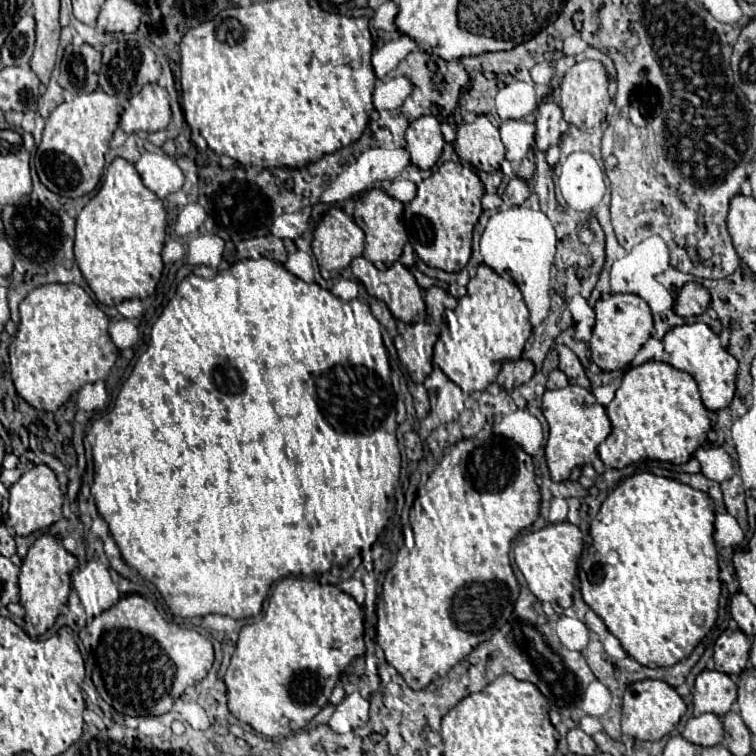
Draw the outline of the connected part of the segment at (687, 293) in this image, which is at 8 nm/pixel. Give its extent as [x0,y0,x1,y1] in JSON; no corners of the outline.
[676,281,710,317]

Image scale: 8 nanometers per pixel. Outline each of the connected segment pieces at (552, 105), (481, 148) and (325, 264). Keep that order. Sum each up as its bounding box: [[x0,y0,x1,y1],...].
[[536,95,568,151],[454,115,506,173],[312,207,364,281]]

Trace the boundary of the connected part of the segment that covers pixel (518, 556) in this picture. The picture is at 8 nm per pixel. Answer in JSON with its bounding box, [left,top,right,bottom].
[514,521,584,607]

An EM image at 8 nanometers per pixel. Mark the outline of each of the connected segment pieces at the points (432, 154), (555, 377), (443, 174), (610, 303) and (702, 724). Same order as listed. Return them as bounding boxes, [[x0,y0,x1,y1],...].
[[406,115,444,169],[546,369,568,389],[404,161,484,273],[590,293,652,371],[682,713,724,747]]

